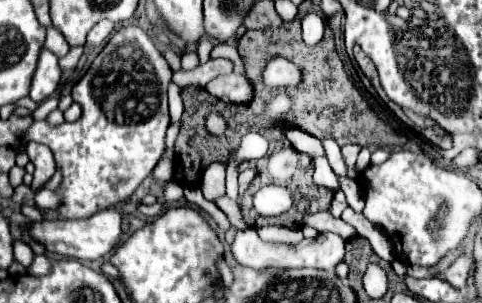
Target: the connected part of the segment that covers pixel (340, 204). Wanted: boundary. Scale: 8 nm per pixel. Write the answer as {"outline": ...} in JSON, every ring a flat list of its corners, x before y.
{"outline":[[338,191,336,195,334,195,334,203,330,205,330,209,328,209,328,213,332,215,332,217,340,217,340,213,346,209,348,205,346,205,346,199,344,199,344,193,342,191]]}

